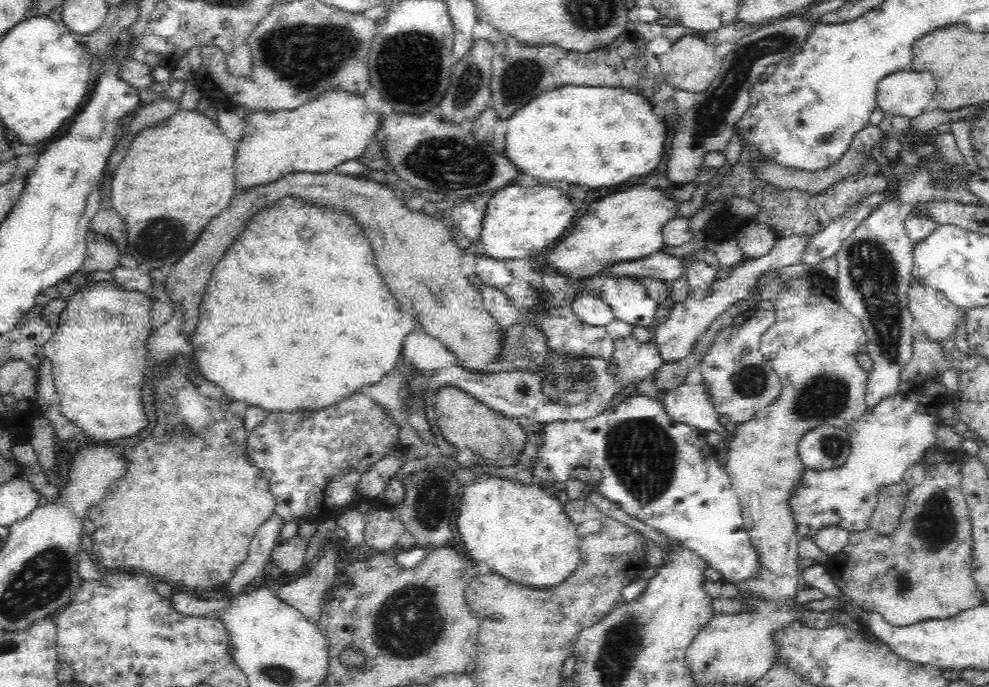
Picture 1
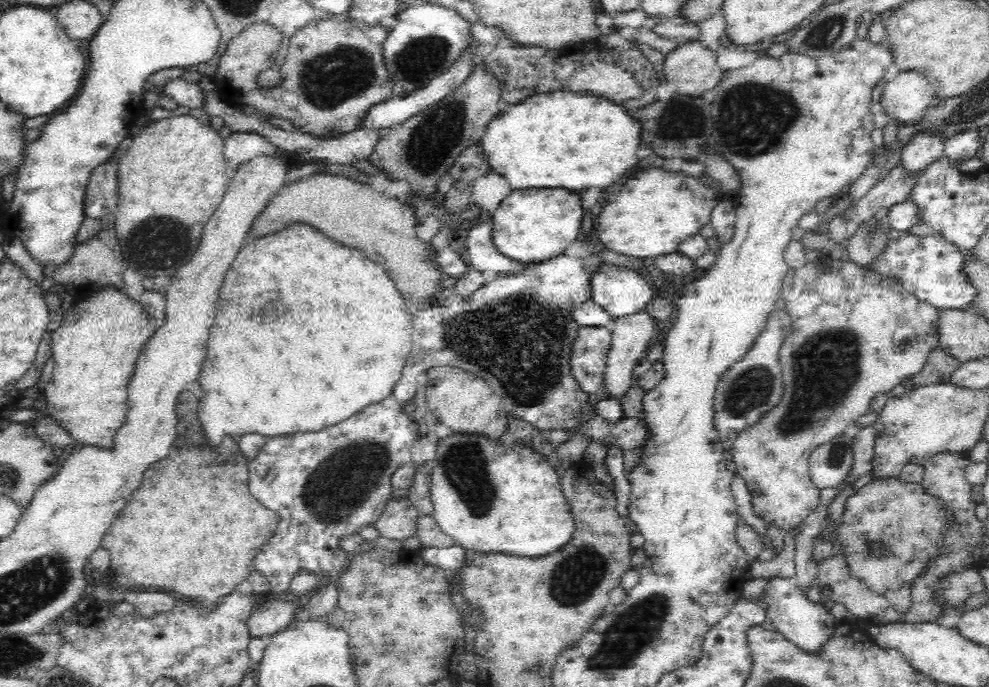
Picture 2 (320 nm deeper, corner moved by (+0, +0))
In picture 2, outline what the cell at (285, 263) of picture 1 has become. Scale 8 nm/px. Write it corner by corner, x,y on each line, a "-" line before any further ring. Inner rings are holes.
292,221
279,229
264,235
262,238
247,239
238,251
236,258
228,267
217,299
215,300
215,321
210,327
207,338
205,359
200,369
198,383
202,387
199,398
198,417
205,432
208,443
214,448
218,446
224,436
244,436
246,433
260,433
274,438
290,434
294,431
315,431
322,427
332,426
342,422
356,412
364,409
368,404
376,404
393,394
394,386
401,378
410,349
412,311
407,301
397,291
394,282
380,263
369,259
365,253
350,247
336,244
328,235
310,226
308,223

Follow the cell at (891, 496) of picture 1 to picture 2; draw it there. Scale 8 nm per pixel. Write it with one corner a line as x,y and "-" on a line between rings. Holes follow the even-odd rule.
894,477
886,478
886,480
873,480
871,483
862,486
856,490
854,495
851,495
846,499
844,507
842,525
835,534
835,544
838,550
844,552
844,557
846,557
846,563
848,563
848,566
850,567
850,572
854,575
854,578
857,578
861,582
863,587
870,588
870,592
885,596
889,600
891,608
899,613
908,612
911,605
909,584
912,579
915,579
923,571
925,562
928,559
935,557
937,550
941,548
941,532
946,528
946,524
948,524
948,520
950,520
952,513
948,513
937,498
927,496
921,483
907,483
902,478

